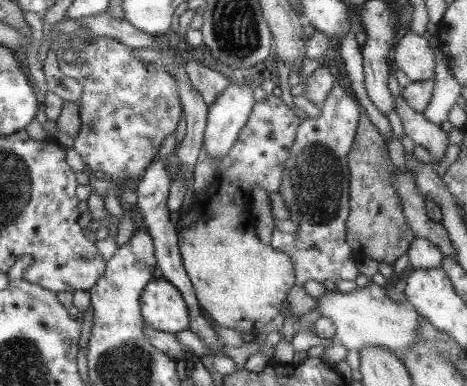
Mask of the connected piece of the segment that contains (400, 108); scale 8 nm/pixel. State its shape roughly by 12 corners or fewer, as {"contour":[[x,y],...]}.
{"contour":[[401,95],[395,104],[405,134],[424,146],[438,166],[447,134],[412,110]]}

